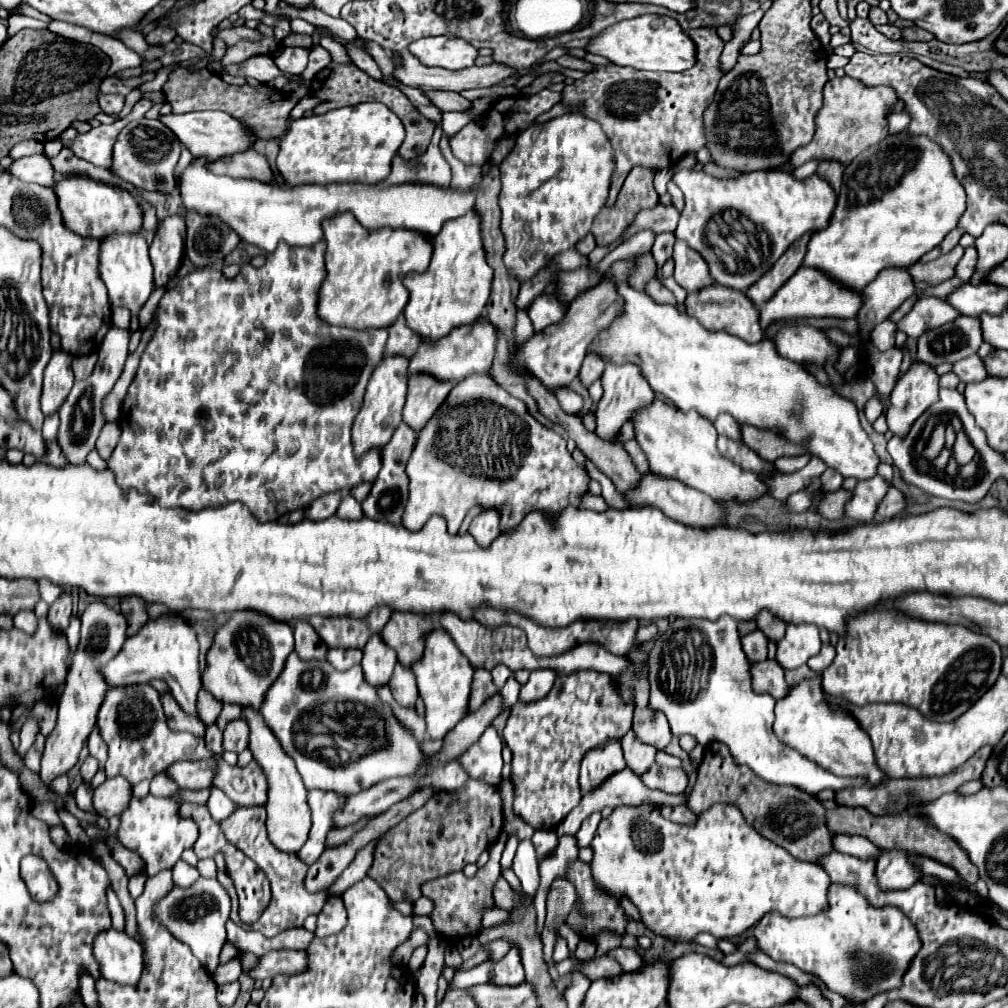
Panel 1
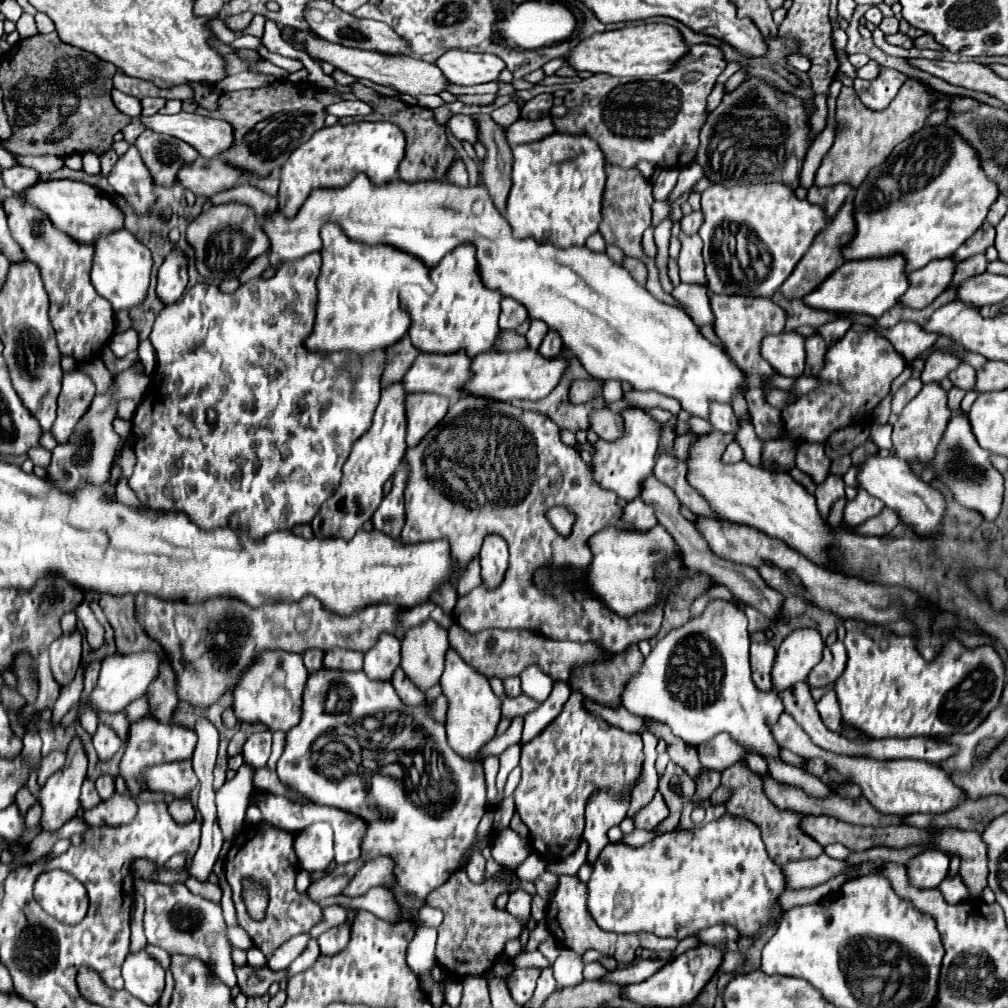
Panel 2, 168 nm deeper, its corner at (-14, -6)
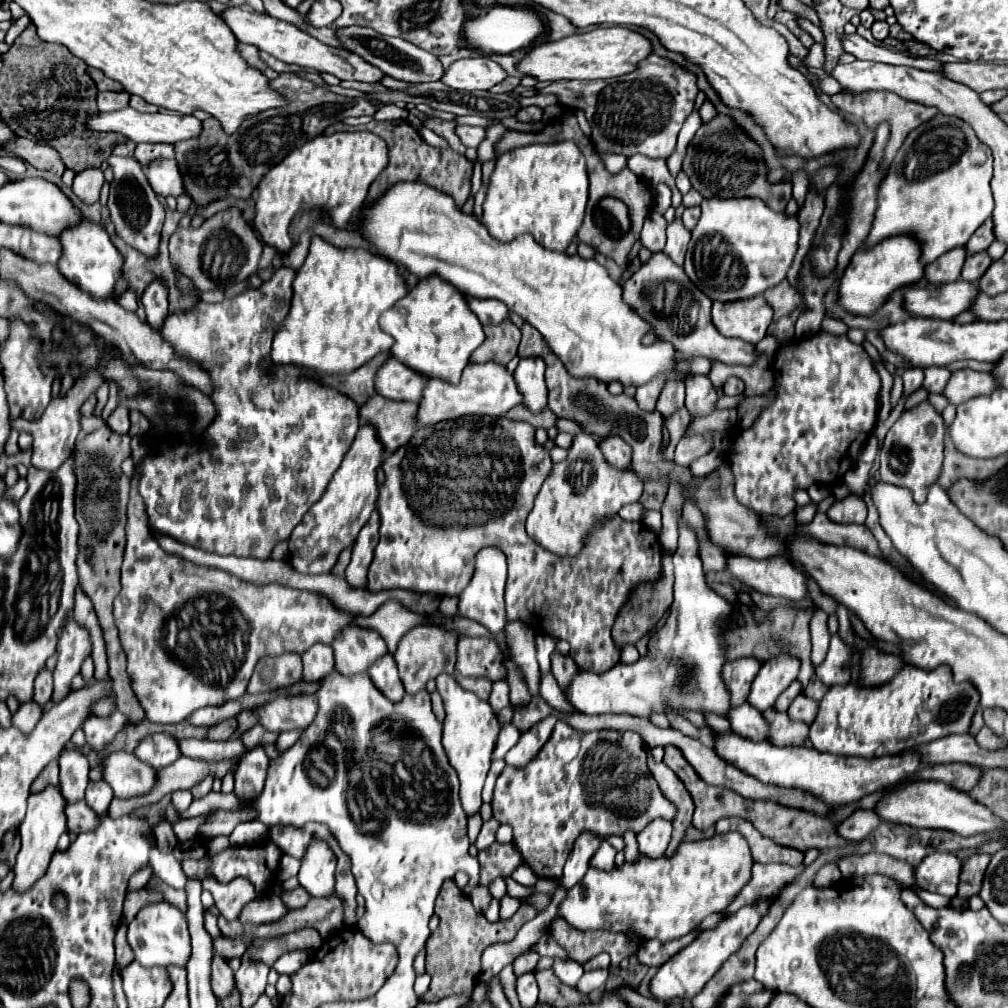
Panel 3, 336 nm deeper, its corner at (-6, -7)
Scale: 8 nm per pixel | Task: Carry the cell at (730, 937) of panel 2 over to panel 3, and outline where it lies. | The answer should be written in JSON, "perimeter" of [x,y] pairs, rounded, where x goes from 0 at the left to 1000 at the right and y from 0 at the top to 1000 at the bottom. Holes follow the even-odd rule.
{"perimeter":[[[687,923],[677,931],[665,933],[665,935],[653,935],[653,933],[641,933],[641,938],[637,938],[637,942],[633,944],[633,952],[643,956],[643,958],[657,958],[663,950],[667,950],[671,944],[675,944],[677,940],[681,940],[681,937],[685,937],[687,933],[690,933],[694,929],[696,923]]]}

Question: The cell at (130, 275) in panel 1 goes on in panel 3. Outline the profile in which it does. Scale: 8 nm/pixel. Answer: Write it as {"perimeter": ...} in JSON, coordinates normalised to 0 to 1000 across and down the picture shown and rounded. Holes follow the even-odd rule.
{"perimeter":[[[81,220],[81,224],[75,224],[73,228],[67,228],[67,232],[62,232],[60,240],[63,250],[62,250],[62,260],[58,260],[58,268],[63,272],[63,276],[73,280],[79,288],[87,290],[91,296],[97,298],[111,296],[115,280],[121,276],[123,256],[111,242],[103,224],[95,220]]]}

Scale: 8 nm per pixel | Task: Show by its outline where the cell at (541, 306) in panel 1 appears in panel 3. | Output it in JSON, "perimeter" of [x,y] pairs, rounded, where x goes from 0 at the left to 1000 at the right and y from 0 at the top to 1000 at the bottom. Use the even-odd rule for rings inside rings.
{"perimeter":[[[536,353],[518,355],[510,375],[514,379],[514,385],[518,385],[520,401],[528,409],[536,409],[542,403],[542,381],[540,381],[540,357]]]}

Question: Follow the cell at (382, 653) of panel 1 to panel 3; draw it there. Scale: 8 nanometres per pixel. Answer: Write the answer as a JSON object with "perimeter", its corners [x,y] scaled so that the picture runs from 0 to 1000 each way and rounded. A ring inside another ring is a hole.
{"perimeter":[[[359,621],[343,623],[329,643],[333,667],[343,671],[365,667],[365,663],[385,647],[383,637],[375,627]]]}

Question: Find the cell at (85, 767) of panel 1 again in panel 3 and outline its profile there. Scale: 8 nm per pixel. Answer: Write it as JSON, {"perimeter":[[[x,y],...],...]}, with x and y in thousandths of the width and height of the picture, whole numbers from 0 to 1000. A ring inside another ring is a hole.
{"perimeter":[[[103,774],[89,776],[87,782],[85,782],[85,796],[87,796],[87,800],[89,800],[95,808],[99,808],[99,810],[105,808],[107,798],[109,798],[111,792],[113,792],[113,786],[109,784],[109,780],[107,780]]]}

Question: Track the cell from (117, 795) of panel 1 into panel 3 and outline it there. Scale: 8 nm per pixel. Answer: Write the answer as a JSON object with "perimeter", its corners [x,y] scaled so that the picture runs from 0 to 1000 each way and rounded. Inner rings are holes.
{"perimeter":[[[83,794],[67,798],[65,800],[65,810],[67,810],[67,821],[73,823],[75,827],[95,823],[99,813],[101,813],[97,808],[93,808],[93,804],[89,804],[89,800],[85,800]]]}

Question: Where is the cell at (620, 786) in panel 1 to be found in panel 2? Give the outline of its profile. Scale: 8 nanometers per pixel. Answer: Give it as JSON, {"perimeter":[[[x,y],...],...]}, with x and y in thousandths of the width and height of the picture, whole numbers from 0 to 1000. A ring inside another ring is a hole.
{"perimeter":[[[651,787],[649,793],[645,795],[645,799],[641,799],[639,803],[635,803],[635,807],[629,811],[629,818],[633,822],[649,822],[661,811],[663,811],[663,801],[661,801],[657,789]]]}

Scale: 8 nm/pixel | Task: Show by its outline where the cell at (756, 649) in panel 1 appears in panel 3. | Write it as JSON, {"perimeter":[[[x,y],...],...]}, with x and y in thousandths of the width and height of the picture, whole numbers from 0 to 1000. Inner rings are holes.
{"perimeter":[[[746,651],[730,653],[718,661],[720,681],[724,681],[724,688],[726,688],[726,700],[734,700],[742,694],[746,677],[748,677],[754,661],[756,661],[756,655],[746,653]]]}

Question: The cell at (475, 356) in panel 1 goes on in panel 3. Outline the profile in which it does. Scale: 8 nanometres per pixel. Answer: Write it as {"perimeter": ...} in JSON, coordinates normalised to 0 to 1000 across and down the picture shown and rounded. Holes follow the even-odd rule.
{"perimeter":[[[387,355],[373,371],[373,389],[395,399],[417,399],[423,381],[423,373],[407,367],[405,363],[399,363],[399,359],[393,355]]]}

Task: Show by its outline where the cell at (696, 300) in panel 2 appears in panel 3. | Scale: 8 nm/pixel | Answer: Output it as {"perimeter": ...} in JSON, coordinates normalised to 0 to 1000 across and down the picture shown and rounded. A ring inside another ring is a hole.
{"perimeter":[[[651,250],[641,262],[637,262],[625,278],[619,282],[619,296],[649,323],[649,331],[643,331],[637,339],[649,339],[649,335],[661,335],[663,339],[669,339],[669,345],[673,347],[673,355],[687,357],[692,353],[700,355],[712,355],[720,361],[736,361],[744,363],[754,353],[748,347],[748,341],[738,339],[734,335],[720,335],[716,333],[706,317],[704,317],[704,304],[706,298],[690,286],[690,282],[681,274],[681,270],[671,264],[665,256],[661,256],[659,250]]]}

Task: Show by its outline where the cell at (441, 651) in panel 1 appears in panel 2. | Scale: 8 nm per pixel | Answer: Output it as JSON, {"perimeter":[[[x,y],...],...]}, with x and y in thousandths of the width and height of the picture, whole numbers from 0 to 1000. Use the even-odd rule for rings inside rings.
{"perimeter":[[[450,644],[442,648],[442,664],[437,680],[446,697],[442,713],[446,741],[462,755],[478,755],[478,741],[492,729],[492,721],[496,717],[496,693],[488,688],[484,674],[462,660]]]}

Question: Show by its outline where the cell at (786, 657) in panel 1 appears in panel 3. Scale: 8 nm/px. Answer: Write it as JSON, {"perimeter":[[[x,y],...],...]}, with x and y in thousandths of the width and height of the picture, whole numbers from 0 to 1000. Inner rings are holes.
{"perimeter":[[[774,647],[772,651],[760,655],[748,673],[748,681],[744,685],[742,696],[754,706],[768,700],[770,692],[790,675],[794,667],[794,655],[782,647]]]}

